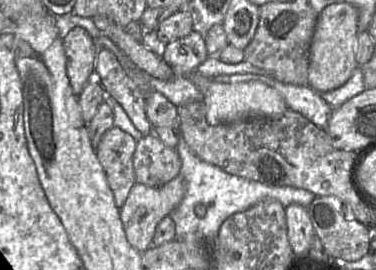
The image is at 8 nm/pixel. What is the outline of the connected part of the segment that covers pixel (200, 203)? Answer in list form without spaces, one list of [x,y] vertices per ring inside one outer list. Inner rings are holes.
[[[181,132],[176,150],[181,160],[179,175],[185,181],[186,191],[180,204],[168,217],[175,224],[175,240],[178,242],[181,242],[187,234],[199,235],[202,240],[217,239],[219,229],[228,217],[245,211],[264,199],[275,199],[285,208],[290,204],[299,204],[308,208],[317,197],[305,189],[290,186],[268,186],[228,174],[219,167],[198,158],[186,144]]]

